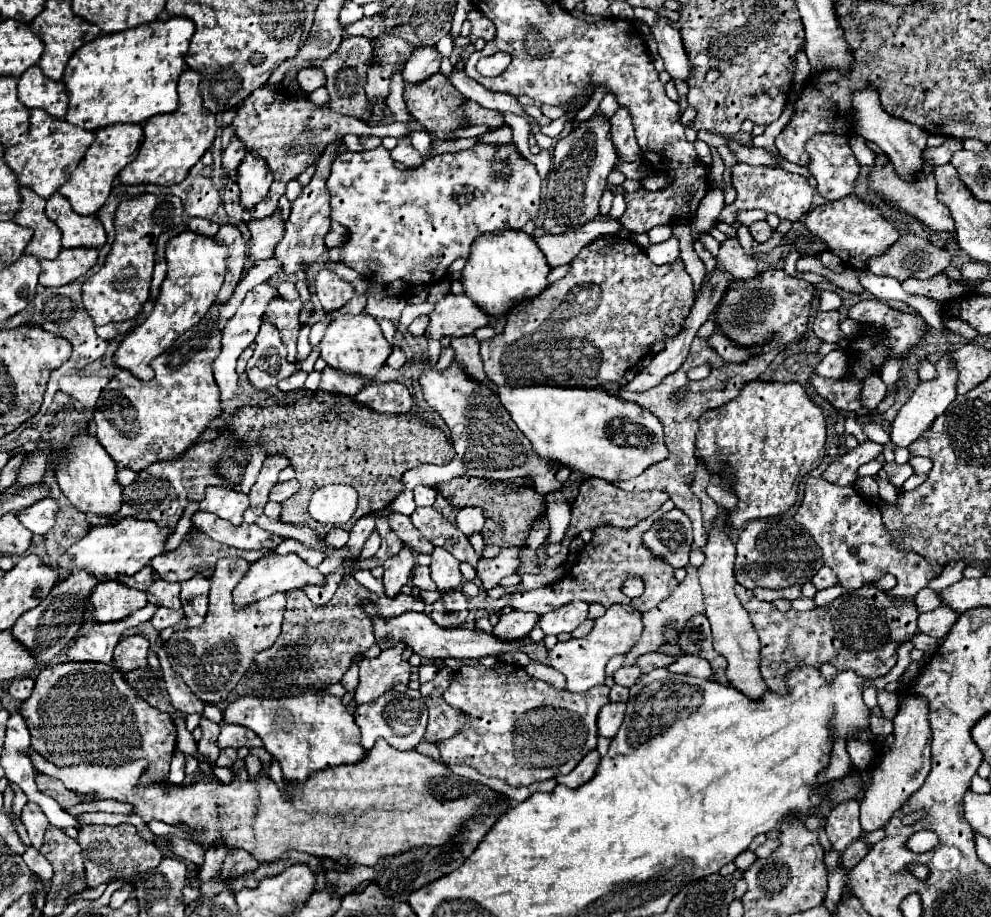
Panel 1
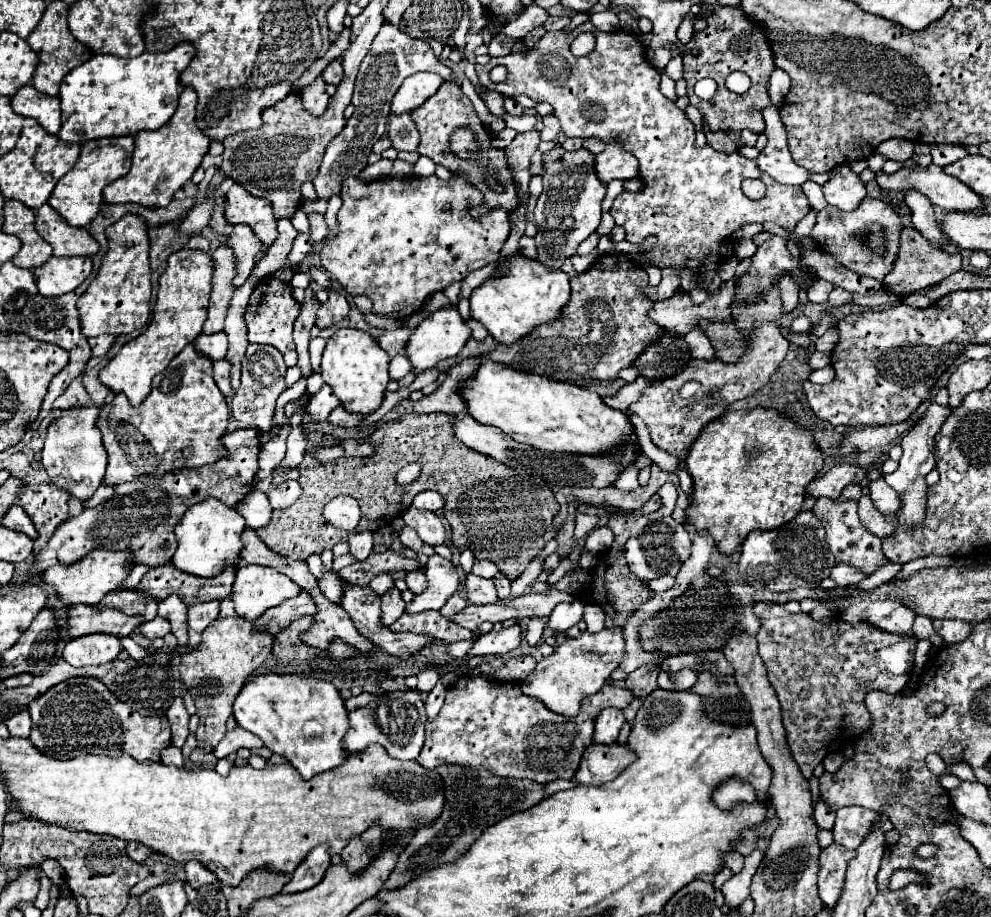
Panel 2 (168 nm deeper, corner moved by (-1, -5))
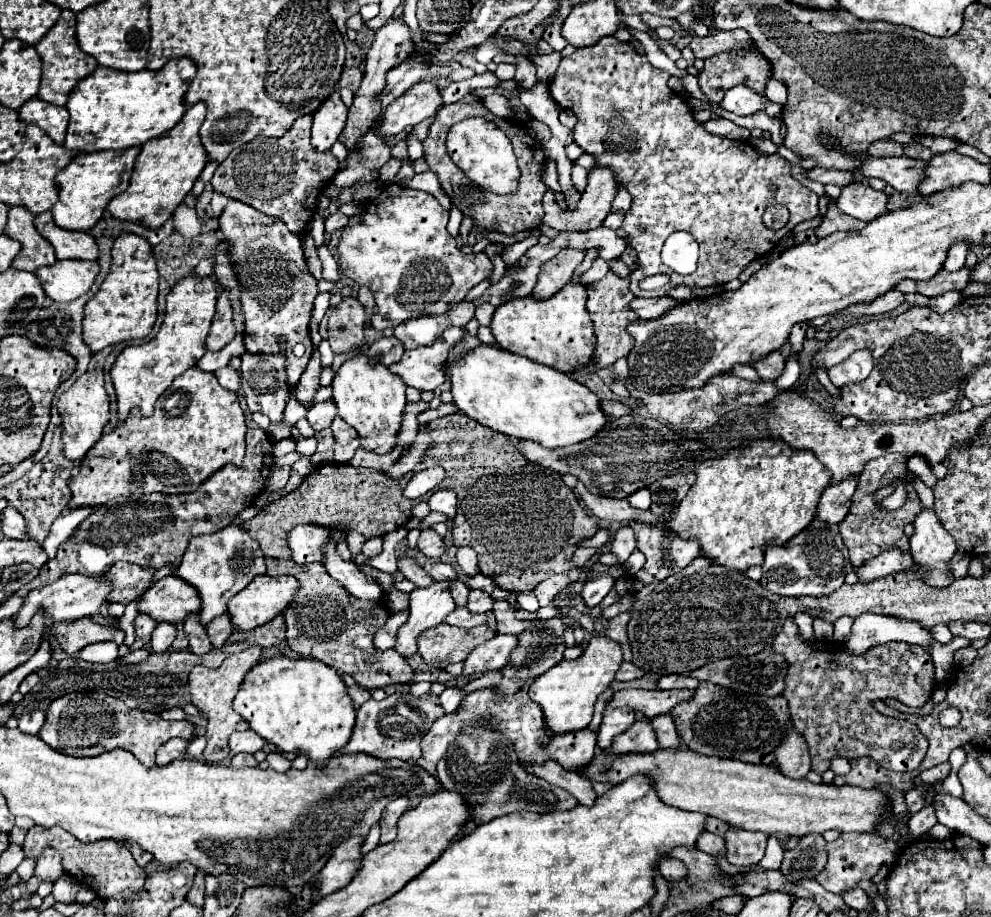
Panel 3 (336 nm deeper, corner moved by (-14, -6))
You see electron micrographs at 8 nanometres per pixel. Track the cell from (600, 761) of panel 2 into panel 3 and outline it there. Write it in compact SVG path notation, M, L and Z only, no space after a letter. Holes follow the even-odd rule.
M648 718L638 720L624 734L616 736L612 746L604 750L604 754L652 754L658 750L658 742Z

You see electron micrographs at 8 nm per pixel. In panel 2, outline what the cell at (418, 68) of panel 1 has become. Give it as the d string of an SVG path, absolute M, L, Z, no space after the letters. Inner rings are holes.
M415 73L407 77L391 101L391 113L401 115L415 111L441 87L441 83L443 79L435 73Z

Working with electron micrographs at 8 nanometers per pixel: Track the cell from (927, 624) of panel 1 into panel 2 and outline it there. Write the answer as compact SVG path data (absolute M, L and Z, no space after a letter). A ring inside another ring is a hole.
M939 619L933 621L935 631L943 637L945 643L959 643L963 639L969 637L973 625L971 623L963 623L963 621L951 621L951 619Z

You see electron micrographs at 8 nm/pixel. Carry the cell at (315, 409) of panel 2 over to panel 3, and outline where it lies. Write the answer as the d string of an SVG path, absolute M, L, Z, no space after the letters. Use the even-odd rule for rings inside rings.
M326 400L326 402L314 404L314 406L308 410L308 416L306 416L306 418L308 418L308 422L312 424L312 428L318 432L318 430L330 428L334 416L336 416L336 402Z

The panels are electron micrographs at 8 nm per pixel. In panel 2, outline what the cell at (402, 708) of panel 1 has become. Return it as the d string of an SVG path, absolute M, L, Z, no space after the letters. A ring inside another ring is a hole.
M391 691L365 707L349 711L349 731L343 737L343 749L347 749L347 753L357 753L371 743L379 743L395 759L415 759L423 747L425 721L425 701L421 693Z

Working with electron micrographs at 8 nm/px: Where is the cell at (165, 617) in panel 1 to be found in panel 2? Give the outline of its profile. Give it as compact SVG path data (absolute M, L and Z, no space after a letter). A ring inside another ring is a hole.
M155 617L153 621L141 623L141 625L139 625L139 631L141 631L141 635L147 637L147 639L157 639L157 637L165 637L165 635L171 631L171 627L169 627L167 621L163 621L161 617Z

